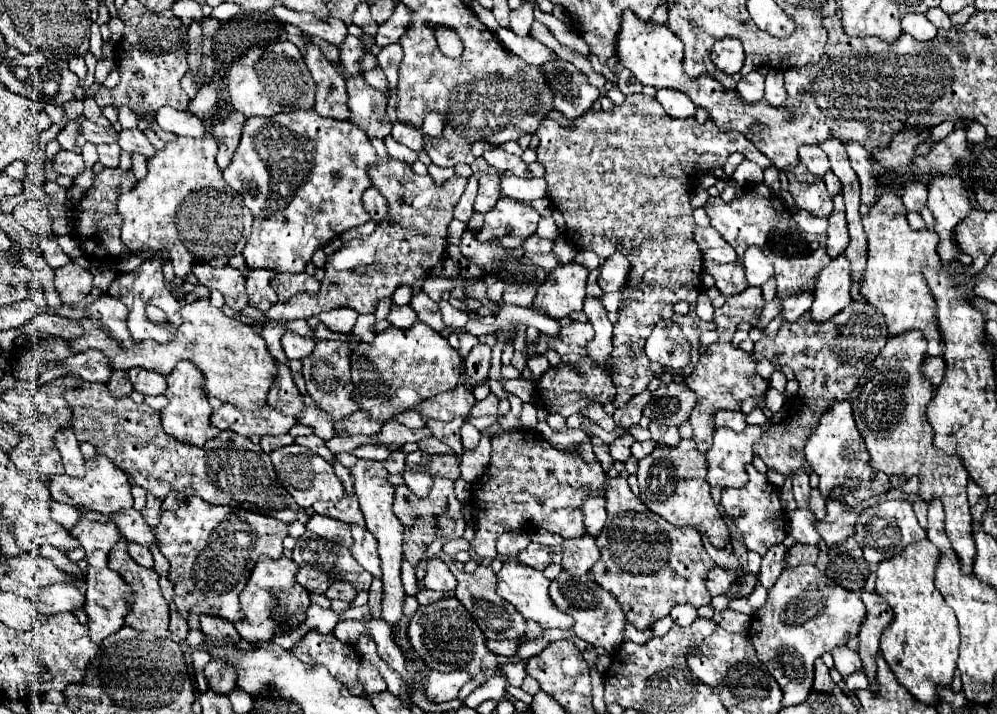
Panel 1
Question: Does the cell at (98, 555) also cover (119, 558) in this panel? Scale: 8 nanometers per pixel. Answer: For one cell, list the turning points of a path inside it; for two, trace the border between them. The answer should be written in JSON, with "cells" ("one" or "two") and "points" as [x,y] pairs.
{"cells":"two","points":[[121,537],[119,542],[110,550],[108,564],[114,572],[117,572],[123,578],[127,587],[131,588],[131,606],[125,617],[125,625]]}

